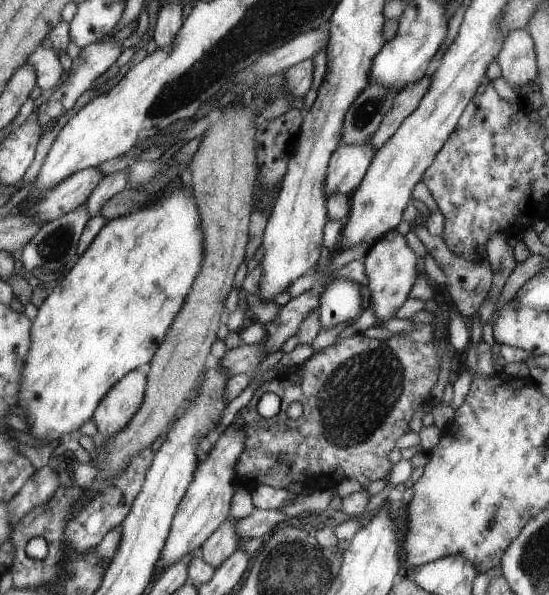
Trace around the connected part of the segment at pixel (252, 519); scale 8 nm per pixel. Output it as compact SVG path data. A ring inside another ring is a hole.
M253 508L251 514L243 519L235 520L235 533L239 540L249 540L252 537L265 538L279 523L286 523L287 518L278 510L260 510Z

